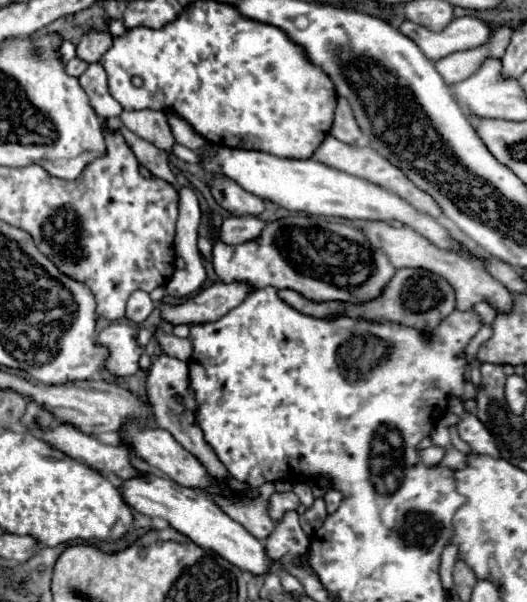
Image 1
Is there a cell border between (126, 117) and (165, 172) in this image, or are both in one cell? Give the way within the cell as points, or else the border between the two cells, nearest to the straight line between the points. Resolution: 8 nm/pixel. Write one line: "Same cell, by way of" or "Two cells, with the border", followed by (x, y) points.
Two cells, with the border (123, 125), (141, 136), (141, 138), (152, 142), (161, 150), (171, 154)

